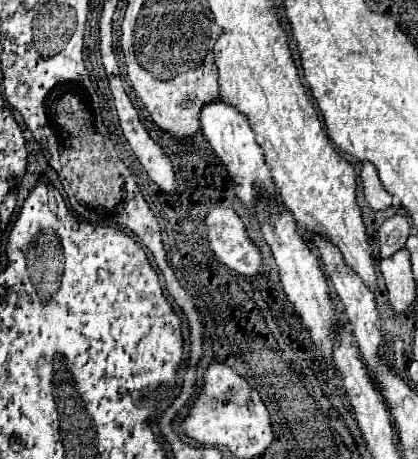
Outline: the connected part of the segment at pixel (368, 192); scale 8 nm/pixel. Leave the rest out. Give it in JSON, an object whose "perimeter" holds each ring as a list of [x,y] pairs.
{"perimeter":[[[369,162],[363,164],[361,182],[363,182],[363,188],[365,188],[365,198],[367,198],[367,202],[373,210],[387,210],[391,206],[391,194],[385,192],[373,164],[369,164]]]}

